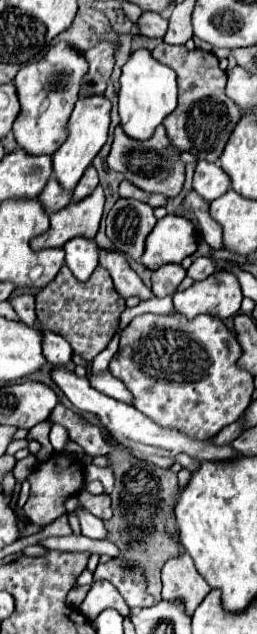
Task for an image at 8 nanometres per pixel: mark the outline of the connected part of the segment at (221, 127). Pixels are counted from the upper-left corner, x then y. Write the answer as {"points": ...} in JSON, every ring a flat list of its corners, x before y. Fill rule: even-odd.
{"points":[[159,43,151,53,153,59,161,61,163,65,169,65,177,75,179,105,163,121,171,143,181,151,189,151,199,159,215,163,223,153,225,141,229,139,233,127,241,119,239,107,235,105,233,99,225,95,227,73,219,69,219,59,215,59,215,55,209,51,201,49,187,51,183,45,173,47,167,43]]}

